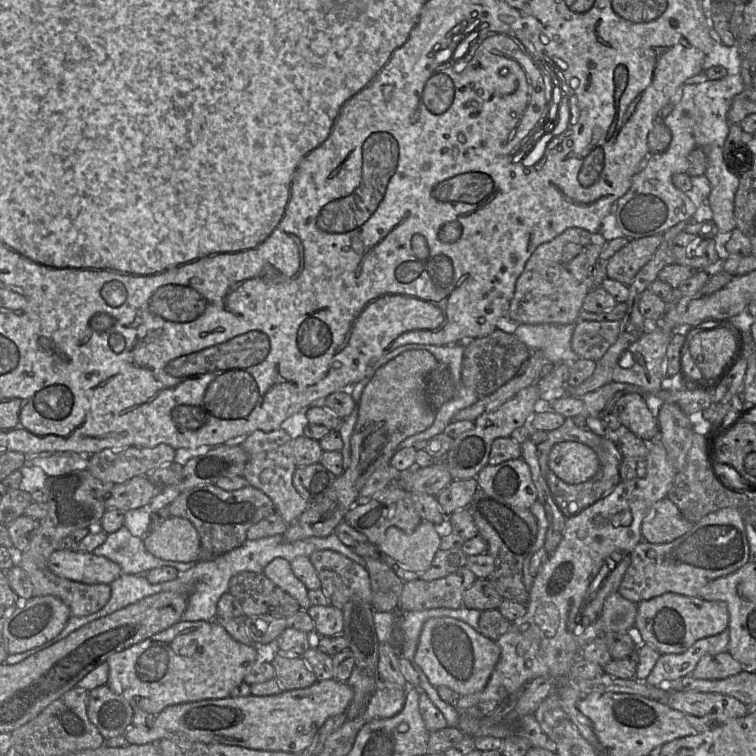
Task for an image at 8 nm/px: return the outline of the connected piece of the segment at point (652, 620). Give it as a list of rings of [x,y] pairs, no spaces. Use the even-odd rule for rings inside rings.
[[[669,592],[638,603],[635,627],[632,631],[639,642],[652,645],[661,655],[681,654],[696,641],[727,630],[728,625],[729,612],[725,602]]]

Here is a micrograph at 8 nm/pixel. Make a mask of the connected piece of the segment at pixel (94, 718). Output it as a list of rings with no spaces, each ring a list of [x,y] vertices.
[[[108,685],[89,691],[88,717],[106,740],[125,734],[133,725],[133,712],[130,703]]]

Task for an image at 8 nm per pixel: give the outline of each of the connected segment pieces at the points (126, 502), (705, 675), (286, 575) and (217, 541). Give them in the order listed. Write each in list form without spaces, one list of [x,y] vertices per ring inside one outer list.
[[[135,476],[130,480],[115,484],[105,501],[106,510],[115,508],[124,512],[151,505],[160,489],[146,476]]]
[[[721,652],[703,656],[697,663],[691,676],[697,679],[716,680],[736,675],[745,667],[730,653]]]
[[[284,558],[273,559],[264,569],[263,574],[278,587],[292,596],[302,610],[307,611],[311,606],[308,589],[295,576],[290,562]]]
[[[215,484],[196,486],[182,491],[168,505],[170,516],[189,520],[196,528],[200,539],[200,560],[208,560],[226,554],[247,540],[248,529],[275,512],[272,500],[261,490],[248,485],[237,490],[224,490]]]

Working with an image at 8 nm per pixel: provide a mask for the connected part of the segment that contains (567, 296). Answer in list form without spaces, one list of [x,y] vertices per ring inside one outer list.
[[[568,228],[552,240],[540,244],[517,279],[508,318],[514,324],[574,324],[579,319],[585,296],[594,289],[595,267],[607,240],[599,232]]]

